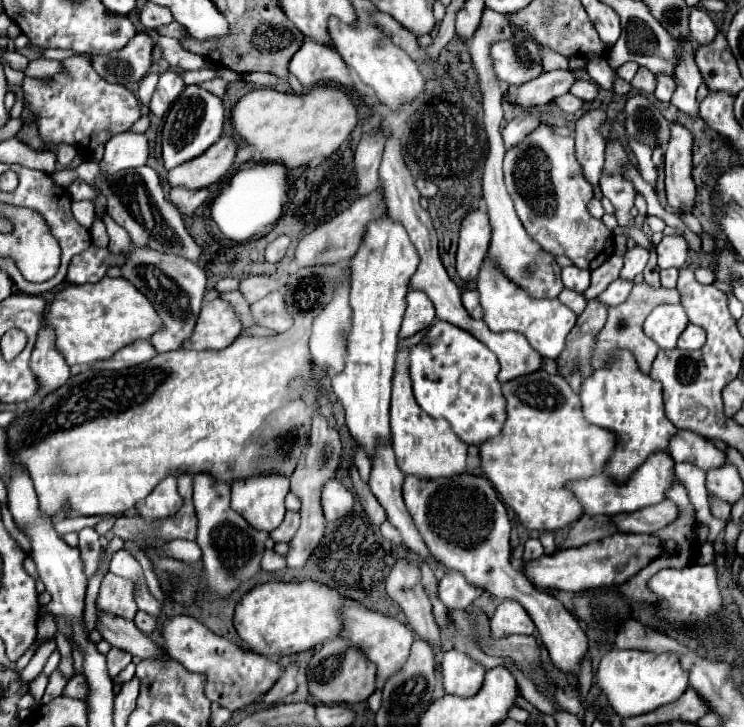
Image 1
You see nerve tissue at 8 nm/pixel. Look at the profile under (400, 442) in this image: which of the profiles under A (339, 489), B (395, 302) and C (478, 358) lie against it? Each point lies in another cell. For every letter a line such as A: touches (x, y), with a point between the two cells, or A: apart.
A: apart
B: touches (390, 397)
C: touches (425, 411)

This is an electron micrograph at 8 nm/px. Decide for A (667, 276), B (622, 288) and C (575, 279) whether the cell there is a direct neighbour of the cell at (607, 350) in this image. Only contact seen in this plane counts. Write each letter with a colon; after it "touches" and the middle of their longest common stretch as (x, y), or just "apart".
A: touches (668, 288)
B: touches (623, 301)
C: apart

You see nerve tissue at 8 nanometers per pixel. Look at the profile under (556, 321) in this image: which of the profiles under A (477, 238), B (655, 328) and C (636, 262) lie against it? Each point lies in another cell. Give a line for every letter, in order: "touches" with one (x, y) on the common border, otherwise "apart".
A: touches (481, 264)
B: apart
C: apart

